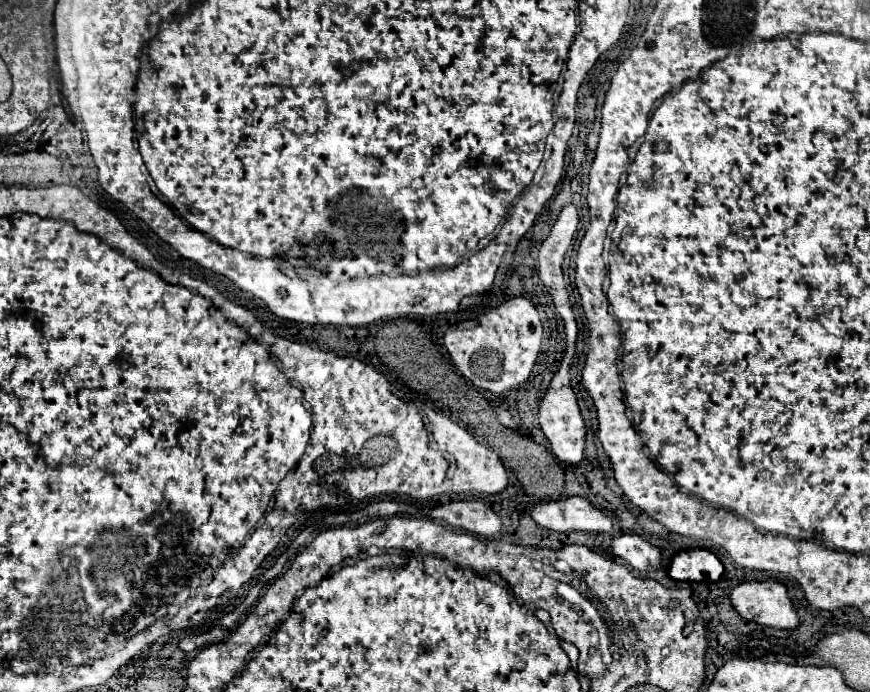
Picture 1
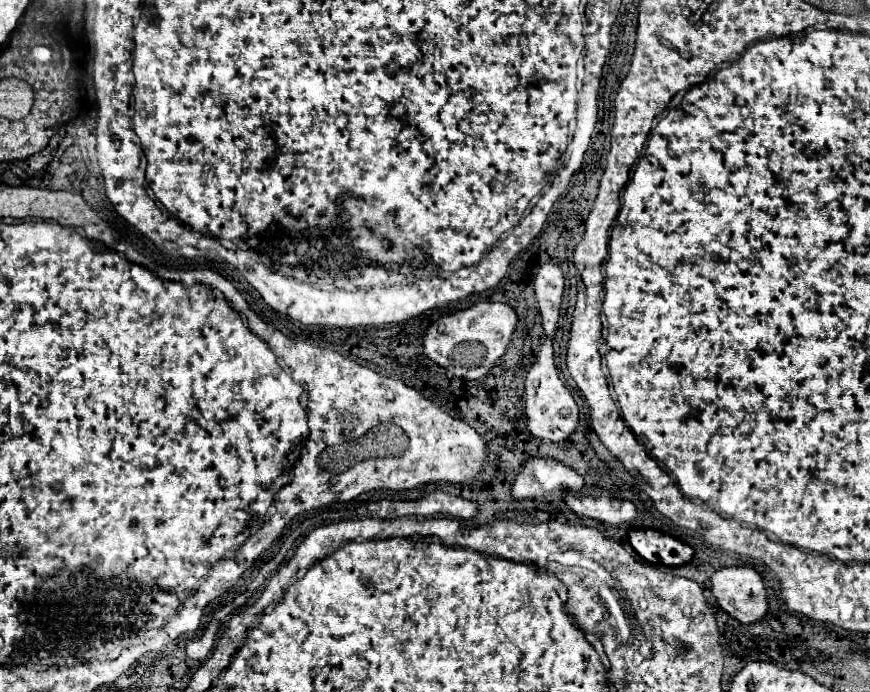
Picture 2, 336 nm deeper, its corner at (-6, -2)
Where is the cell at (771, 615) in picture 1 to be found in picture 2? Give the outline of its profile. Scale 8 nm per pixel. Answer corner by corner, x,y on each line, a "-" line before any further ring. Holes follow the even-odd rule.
749,566
721,568
711,576
719,606
741,624
753,624
767,614
767,586
763,576

